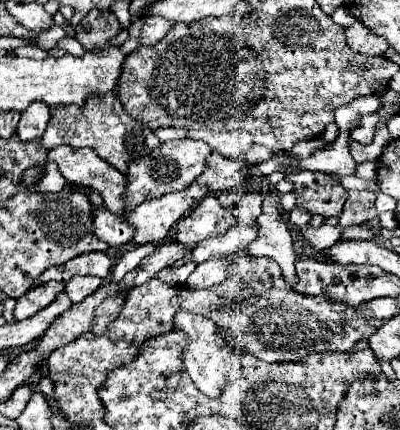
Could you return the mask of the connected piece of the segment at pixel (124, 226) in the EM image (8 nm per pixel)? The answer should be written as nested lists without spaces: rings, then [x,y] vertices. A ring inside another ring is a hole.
[[[95,207],[95,237],[109,243],[111,247],[121,247],[133,241],[135,227],[127,223],[123,215],[113,215],[107,209]]]

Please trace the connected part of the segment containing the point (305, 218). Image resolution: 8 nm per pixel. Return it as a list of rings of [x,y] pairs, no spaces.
[[[293,209],[293,211],[289,213],[289,219],[287,219],[287,223],[289,223],[291,227],[303,227],[303,225],[307,225],[307,223],[309,223],[309,219],[311,219],[311,215],[309,215],[307,211]]]

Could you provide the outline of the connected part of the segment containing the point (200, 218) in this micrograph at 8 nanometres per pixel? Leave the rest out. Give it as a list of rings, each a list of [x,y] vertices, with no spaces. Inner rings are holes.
[[[207,195],[203,201],[199,201],[199,205],[197,205],[187,217],[179,219],[179,223],[177,223],[177,241],[183,243],[183,245],[197,245],[197,243],[203,241],[203,239],[223,235],[223,233],[229,229],[229,225],[233,225],[231,221],[235,221],[235,219],[231,217],[231,213],[227,213],[227,211],[219,205],[217,197],[215,197],[215,195]]]

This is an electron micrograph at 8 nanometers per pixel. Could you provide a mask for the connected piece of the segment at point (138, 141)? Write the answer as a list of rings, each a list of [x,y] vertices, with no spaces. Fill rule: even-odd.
[[[105,93],[103,97],[91,95],[87,97],[83,107],[53,105],[50,107],[50,114],[51,119],[41,137],[41,145],[45,149],[55,149],[63,143],[67,143],[73,149],[91,147],[103,161],[107,161],[121,173],[125,173],[127,161],[135,159],[137,155],[147,155],[151,149],[159,147],[159,139],[153,135],[153,131],[143,127],[141,121],[135,121],[127,115],[115,93]]]

